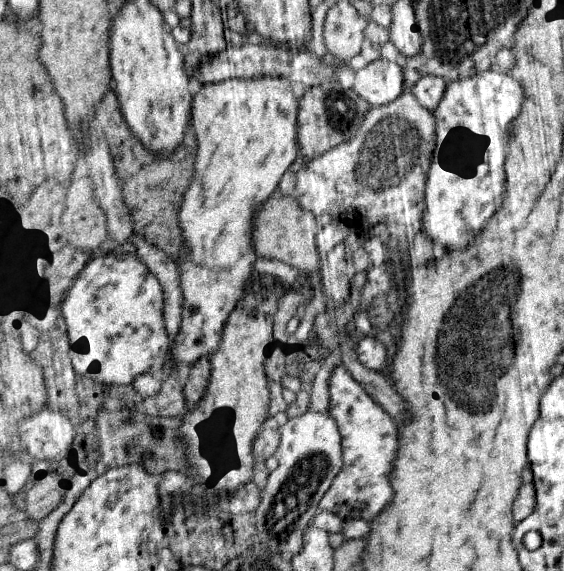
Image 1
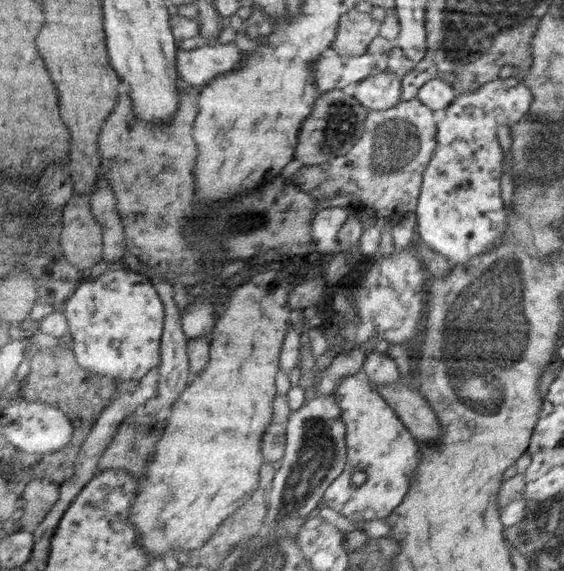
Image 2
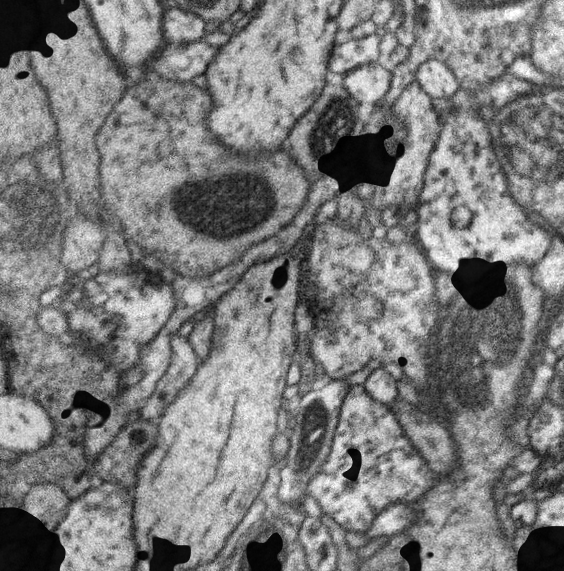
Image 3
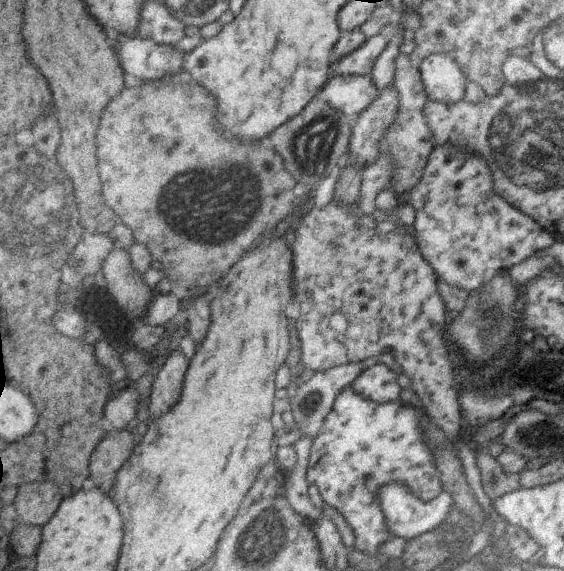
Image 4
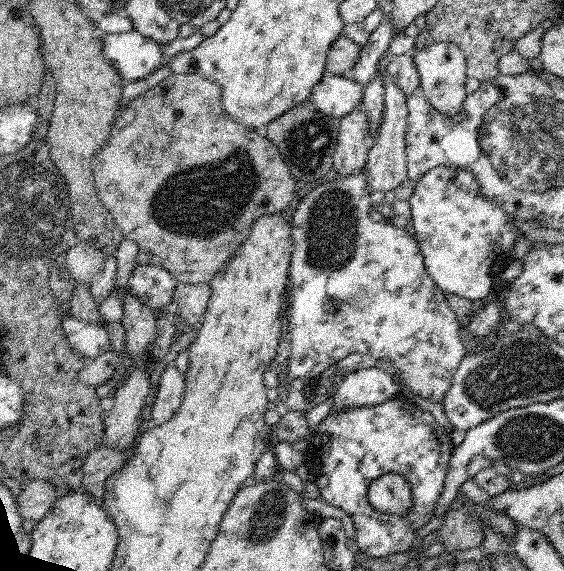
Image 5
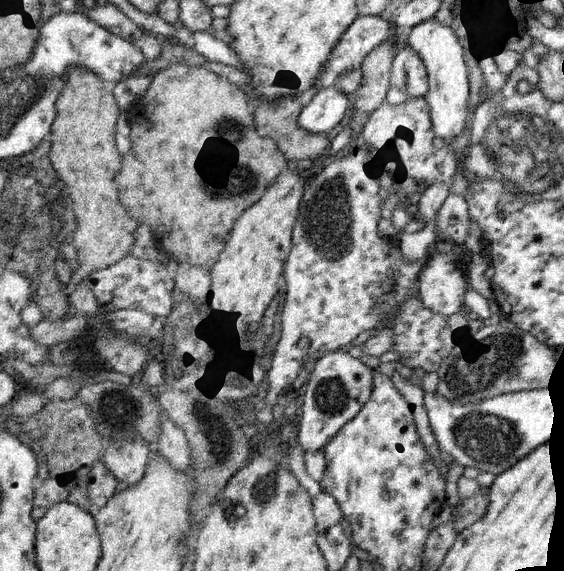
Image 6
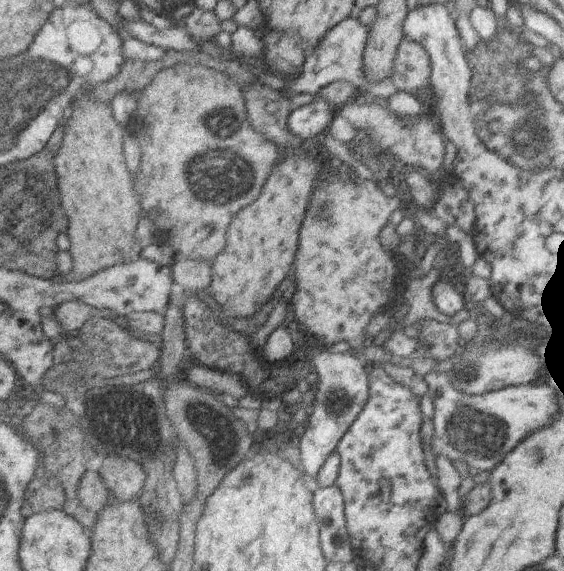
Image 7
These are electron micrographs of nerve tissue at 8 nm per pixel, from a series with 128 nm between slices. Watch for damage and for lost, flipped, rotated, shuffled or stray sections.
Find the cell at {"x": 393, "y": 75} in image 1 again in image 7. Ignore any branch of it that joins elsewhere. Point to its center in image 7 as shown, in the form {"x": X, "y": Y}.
{"x": 309, "y": 121}

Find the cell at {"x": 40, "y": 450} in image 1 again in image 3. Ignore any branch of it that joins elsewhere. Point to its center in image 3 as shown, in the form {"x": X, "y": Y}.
{"x": 18, "y": 423}

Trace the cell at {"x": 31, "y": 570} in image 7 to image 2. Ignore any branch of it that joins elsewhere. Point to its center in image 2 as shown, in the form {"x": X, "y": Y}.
{"x": 98, "y": 548}

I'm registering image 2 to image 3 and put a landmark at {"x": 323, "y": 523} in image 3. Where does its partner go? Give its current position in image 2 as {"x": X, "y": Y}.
{"x": 334, "y": 520}

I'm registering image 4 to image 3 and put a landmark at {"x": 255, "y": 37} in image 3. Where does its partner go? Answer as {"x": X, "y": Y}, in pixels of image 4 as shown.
{"x": 247, "y": 41}

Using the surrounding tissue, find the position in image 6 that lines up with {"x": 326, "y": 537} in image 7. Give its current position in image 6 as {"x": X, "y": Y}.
{"x": 324, "y": 536}

